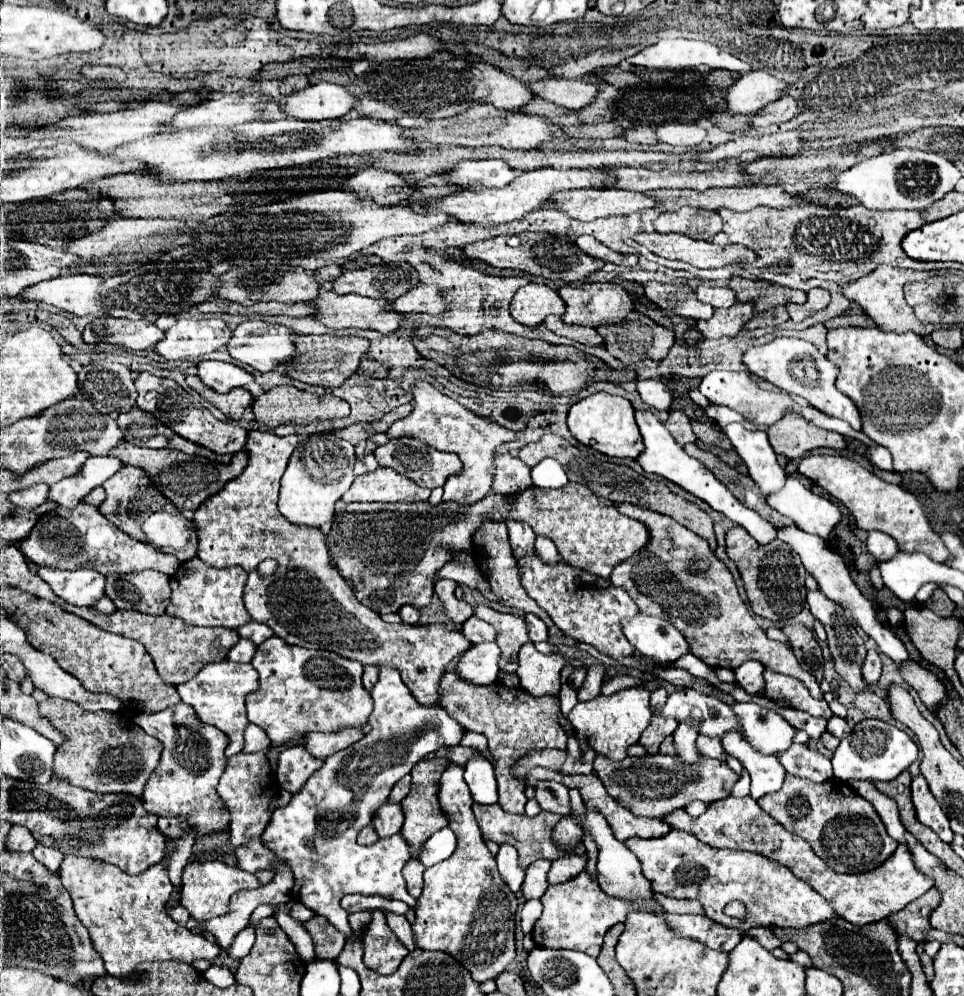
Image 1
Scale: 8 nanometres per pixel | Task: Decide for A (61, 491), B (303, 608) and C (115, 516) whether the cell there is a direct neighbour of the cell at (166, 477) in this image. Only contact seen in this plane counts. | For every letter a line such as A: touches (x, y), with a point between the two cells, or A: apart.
A: touches (116, 458)
B: touches (223, 485)
C: touches (146, 475)

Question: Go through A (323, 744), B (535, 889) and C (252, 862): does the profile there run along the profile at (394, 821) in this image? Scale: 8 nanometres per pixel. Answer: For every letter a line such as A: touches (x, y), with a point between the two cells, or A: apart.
A: apart
B: apart
C: apart

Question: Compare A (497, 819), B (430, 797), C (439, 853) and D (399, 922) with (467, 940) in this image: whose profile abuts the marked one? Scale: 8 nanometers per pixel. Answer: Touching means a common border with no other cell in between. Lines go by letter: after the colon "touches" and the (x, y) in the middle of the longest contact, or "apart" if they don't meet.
A: touches (477, 822)
B: touches (438, 796)
C: touches (451, 853)
D: touches (413, 936)

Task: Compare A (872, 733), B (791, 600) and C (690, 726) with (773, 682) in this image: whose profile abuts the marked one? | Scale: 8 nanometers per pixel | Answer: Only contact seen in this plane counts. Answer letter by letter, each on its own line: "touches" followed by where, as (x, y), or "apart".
A: apart
B: apart
C: apart

